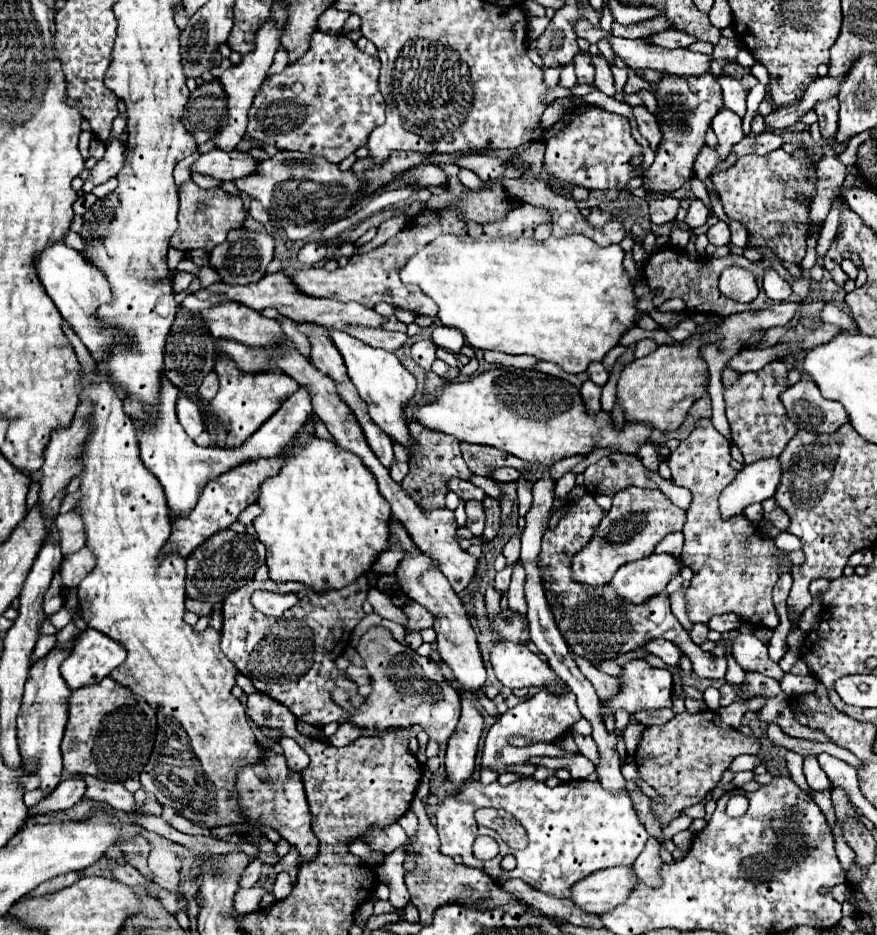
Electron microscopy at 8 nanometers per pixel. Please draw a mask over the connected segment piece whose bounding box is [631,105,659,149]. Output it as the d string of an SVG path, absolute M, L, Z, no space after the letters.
M635 105L631 109L633 109L633 117L637 121L639 133L649 141L651 149L655 149L659 145L659 127L655 123L655 117L647 111L645 105Z

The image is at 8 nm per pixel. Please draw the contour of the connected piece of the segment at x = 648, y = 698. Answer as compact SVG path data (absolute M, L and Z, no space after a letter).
M633 659L621 667L621 675L617 677L617 681L619 681L619 691L613 697L601 701L601 717L605 717L607 713L615 713L619 709L633 715L643 709L659 709L659 707L673 705L673 699L671 699L673 697L673 677L669 669L657 669L657 667L651 667L643 659Z

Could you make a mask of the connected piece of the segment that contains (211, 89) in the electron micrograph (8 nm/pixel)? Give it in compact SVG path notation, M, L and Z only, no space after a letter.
M213 79L209 83L199 85L189 95L189 105L185 105L183 111L183 125L185 129L195 137L195 141L201 145L213 135L221 133L223 127L227 127L227 95L219 79Z

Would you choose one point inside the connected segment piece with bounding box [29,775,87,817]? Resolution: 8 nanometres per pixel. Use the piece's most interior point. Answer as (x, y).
(71, 789)

